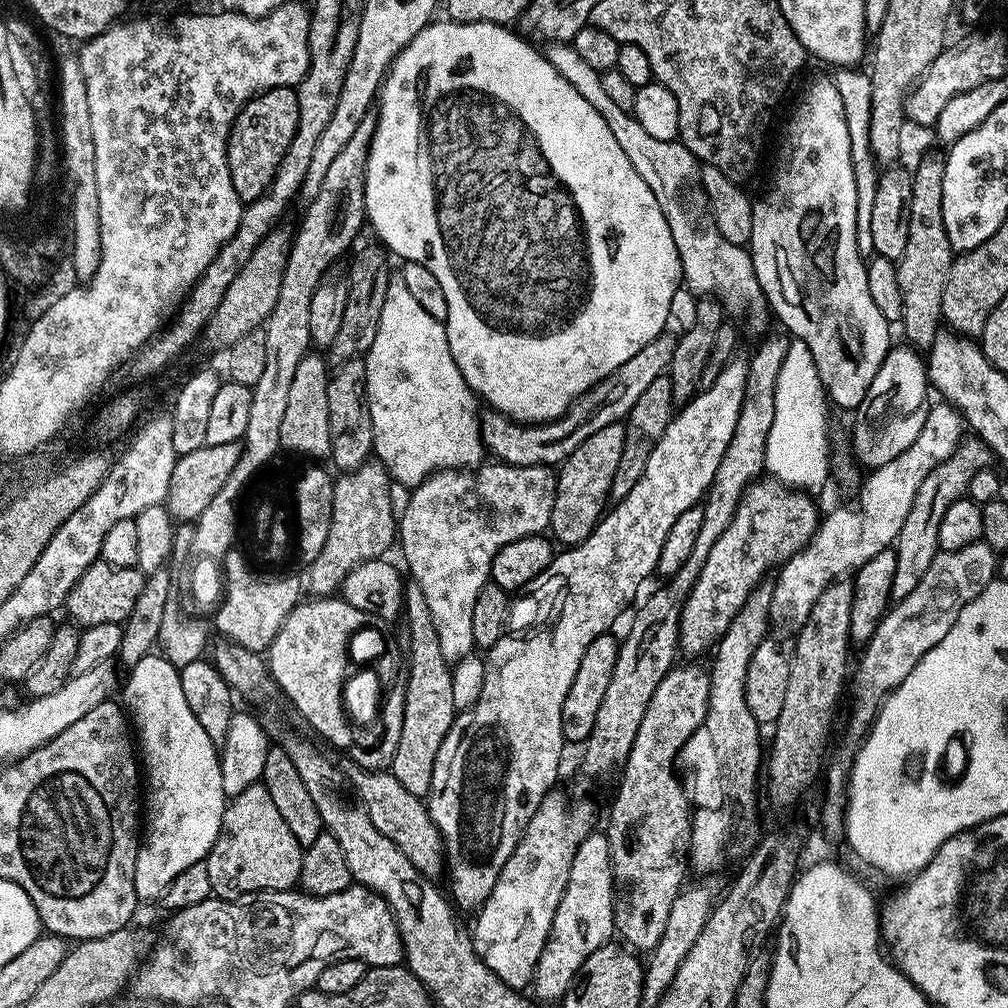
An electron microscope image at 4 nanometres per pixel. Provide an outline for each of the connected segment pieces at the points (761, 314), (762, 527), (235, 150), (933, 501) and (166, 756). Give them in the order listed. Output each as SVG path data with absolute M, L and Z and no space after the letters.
M571 43L547 45L548 61L606 118L606 126L610 126L610 134L618 141L618 146L630 158L634 170L650 186L654 198L658 198L658 206L666 218L666 226L670 226L670 234L674 238L674 246L678 246L678 258L683 283L700 298L715 298L724 306L725 313L745 316L754 331L763 333L770 321L768 301L764 298L762 286L758 286L756 271L752 265L752 253L743 244L726 242L714 222L712 213L708 210L708 199L704 189L700 186L701 165L696 155L690 151L679 139L663 140L646 134L642 126L636 121L631 111L618 107L602 90L601 72L594 70L594 66L582 62L578 54L572 49Z
M757 478L752 481L751 486L744 491L744 496L738 502L738 510L734 514L734 518L730 522L730 526L726 526L726 530L722 530L722 538L718 538L718 542L714 542L714 546L710 546L710 554L706 554L706 562L702 566L702 570L698 574L698 578L694 582L694 586L690 590L690 594L686 598L686 602L682 606L682 610L680 611L680 643L678 645L681 653L689 652L689 654L692 655L689 657L700 658L700 655L702 655L708 647L709 651L709 649L711 649L713 645L719 641L721 636L728 633L730 622L734 622L734 614L738 614L738 610L742 610L742 606L746 602L746 598L750 598L752 591L756 589L765 577L767 577L764 575L766 575L768 571L771 573L773 569L783 564L785 560L790 559L794 553L802 551L802 549L809 544L812 540L812 535L816 533L822 519L822 512L819 512L819 510L816 509L816 504L812 500L815 499L813 499L809 493L795 488L789 488L788 485L784 484L781 480L773 478Z
M295 87L272 88L269 92L261 92L260 95L255 96L245 104L243 110L236 116L235 122L232 123L232 129L228 135L230 182L234 182L234 190L241 202L256 200L270 187L297 130L298 98L296 97Z
M979 438L965 439L946 458L946 462L936 465L930 474L926 474L926 482L918 486L914 494L914 506L910 506L910 514L906 514L906 522L902 522L902 530L898 534L894 551L896 565L894 566L894 586L892 587L893 601L906 598L918 582L922 582L922 574L930 570L930 562L934 562L937 552L940 551L938 542L938 526L942 526L942 517L955 500L961 499L967 493L970 478L978 470L989 467L993 463L994 453L983 440Z
M163 654L143 656L137 664L127 669L128 681L123 681L123 707L130 717L138 752L142 757L142 780L148 783L148 793L143 793L142 804L148 807L148 825L143 825L142 839L136 850L136 869L134 870L134 890L137 901L159 901L160 895L174 882L175 876L182 874L186 866L194 866L199 860L207 861L208 851L220 837L222 814L226 807L226 797L222 790L222 770L217 745L202 730L202 722L194 718L194 710L186 703L182 694L180 670Z

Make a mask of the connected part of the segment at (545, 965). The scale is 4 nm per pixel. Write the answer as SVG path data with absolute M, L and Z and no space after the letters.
M593 830L580 843L570 866L570 874L564 893L552 922L552 932L548 935L546 946L540 955L534 977L535 999L559 1001L572 979L578 974L582 962L594 954L603 944L609 943L614 936L612 922L612 859L607 835Z

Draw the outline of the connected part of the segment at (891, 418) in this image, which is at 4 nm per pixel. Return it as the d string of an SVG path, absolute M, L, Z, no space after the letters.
M892 346L888 349L878 374L870 383L868 397L861 402L860 407L855 409L854 412L854 416L856 416L856 425L852 428L852 444L856 447L854 456L859 463L861 460L862 463L868 464L869 469L878 468L881 464L890 462L890 458L898 458L898 454L902 454L902 450L906 450L906 446L910 446L910 442L914 442L914 438L918 438L918 434L922 434L922 426L928 417L930 372L926 367L925 357L923 360L920 357L923 355L911 346L903 347Z

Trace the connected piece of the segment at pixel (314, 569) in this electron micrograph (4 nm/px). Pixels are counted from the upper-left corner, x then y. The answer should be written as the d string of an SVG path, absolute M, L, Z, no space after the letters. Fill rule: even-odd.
M365 462L356 468L337 475L334 480L334 502L330 535L322 545L322 554L307 565L307 587L323 598L341 591L346 574L367 560L379 560L388 547L393 547L398 536L398 516L392 513L393 481L379 462Z

